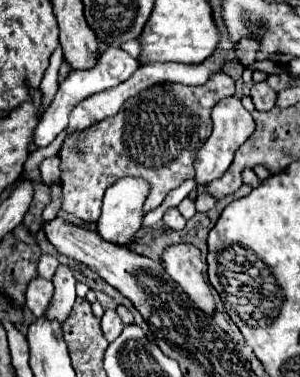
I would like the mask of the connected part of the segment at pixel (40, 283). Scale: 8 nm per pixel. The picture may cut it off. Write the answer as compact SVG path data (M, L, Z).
M36 276L26 290L26 304L28 308L34 312L34 316L42 316L46 306L50 304L54 296L54 286L50 280L44 280L40 276Z

